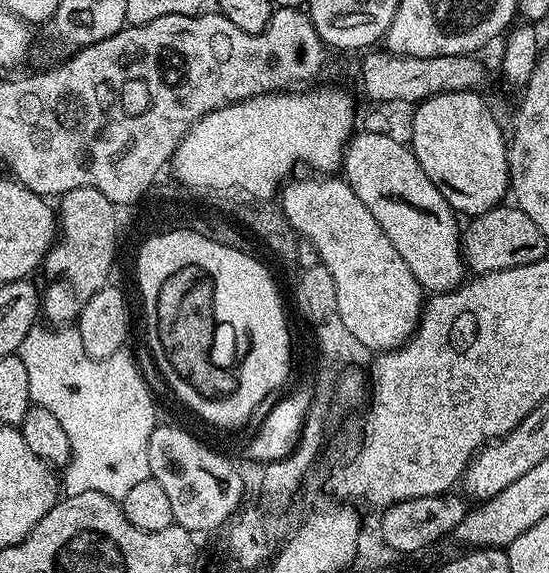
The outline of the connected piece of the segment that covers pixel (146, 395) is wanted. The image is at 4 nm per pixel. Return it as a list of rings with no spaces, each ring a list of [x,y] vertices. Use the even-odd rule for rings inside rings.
[[[36,325],[25,341],[21,341],[17,354],[25,361],[25,369],[29,372],[32,404],[49,409],[49,413],[61,421],[61,429],[69,440],[71,459],[61,475],[61,489],[66,496],[99,492],[121,501],[138,482],[150,478],[148,449],[149,437],[157,426],[155,399],[127,349],[120,349],[104,359],[94,359],[85,353],[85,345],[81,345],[78,326],[59,325],[52,329]]]

